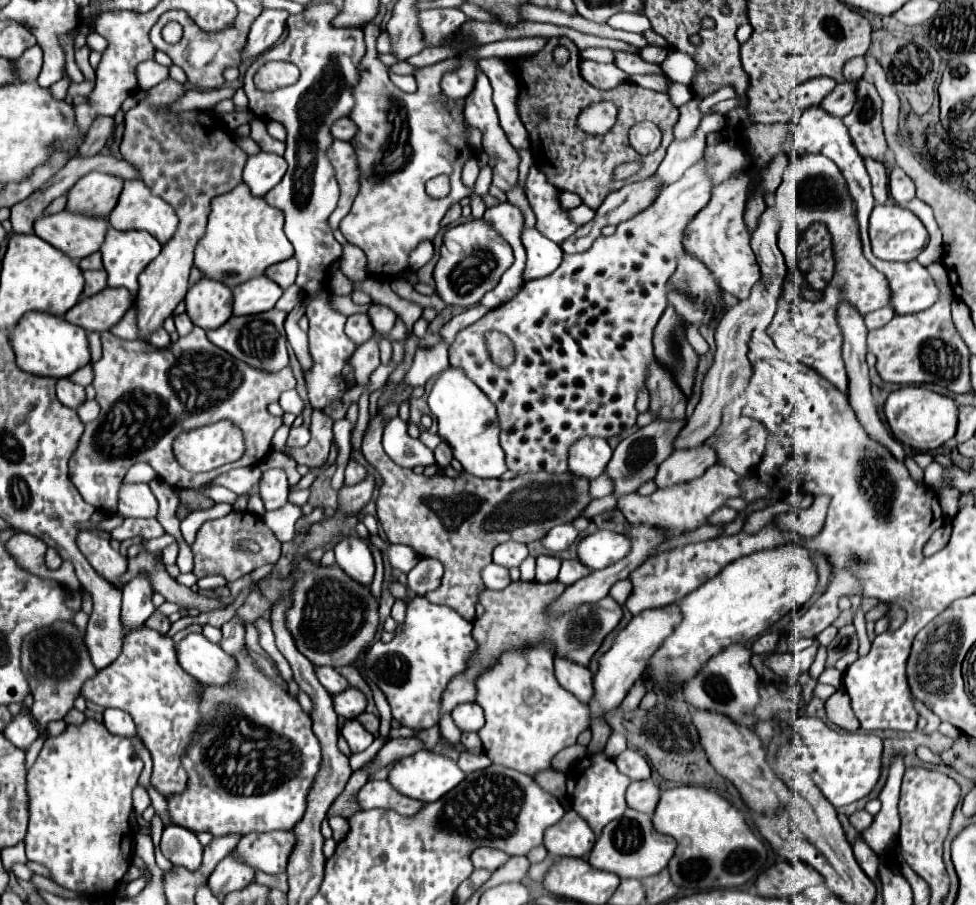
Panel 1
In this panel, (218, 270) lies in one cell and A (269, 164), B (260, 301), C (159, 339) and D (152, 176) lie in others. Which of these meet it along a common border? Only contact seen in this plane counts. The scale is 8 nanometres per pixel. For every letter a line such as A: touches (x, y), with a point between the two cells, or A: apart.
A: touches (250, 190)
B: touches (248, 279)
C: apart
D: touches (207, 219)

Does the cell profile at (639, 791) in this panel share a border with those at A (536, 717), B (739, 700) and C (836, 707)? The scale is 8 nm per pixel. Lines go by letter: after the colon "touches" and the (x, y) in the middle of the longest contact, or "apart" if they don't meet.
A: apart
B: apart
C: apart

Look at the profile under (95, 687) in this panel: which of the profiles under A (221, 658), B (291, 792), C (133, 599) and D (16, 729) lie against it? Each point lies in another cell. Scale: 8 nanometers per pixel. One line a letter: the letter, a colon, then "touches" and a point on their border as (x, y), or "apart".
A: touches (185, 669)
B: touches (188, 746)
C: touches (134, 628)
D: apart

